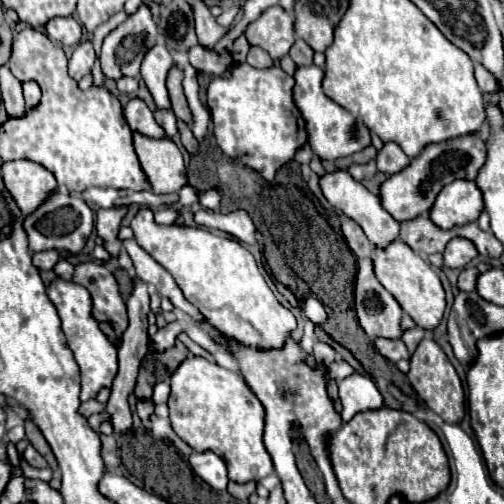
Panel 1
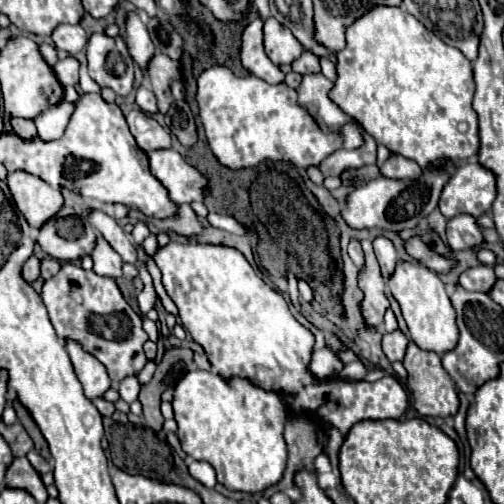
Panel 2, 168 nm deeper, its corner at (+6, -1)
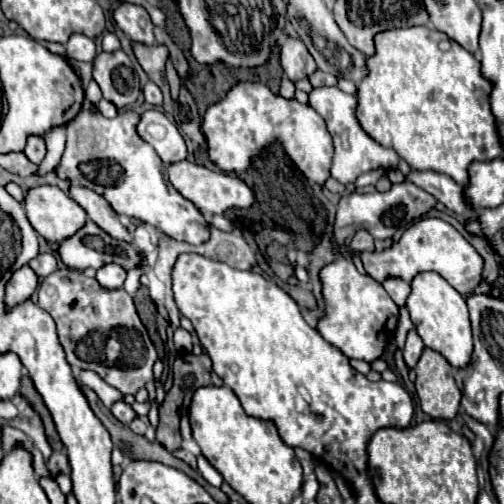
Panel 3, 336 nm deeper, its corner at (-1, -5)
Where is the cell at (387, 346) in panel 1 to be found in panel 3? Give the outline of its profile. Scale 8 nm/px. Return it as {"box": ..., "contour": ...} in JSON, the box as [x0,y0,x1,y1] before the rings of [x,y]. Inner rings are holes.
{"box":[404,329,424,367],"contour":[[[410,329],[408,339],[406,339],[406,347],[404,347],[404,361],[408,367],[414,367],[422,355],[424,343],[420,339],[420,335],[416,333],[416,329]]]}

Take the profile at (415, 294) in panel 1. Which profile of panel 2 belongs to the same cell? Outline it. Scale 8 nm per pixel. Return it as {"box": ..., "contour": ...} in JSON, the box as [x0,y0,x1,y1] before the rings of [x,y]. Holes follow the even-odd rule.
{"box":[387,261,459,353],"contour":[[[399,261],[393,275],[387,281],[387,287],[401,307],[401,313],[403,313],[403,319],[409,327],[411,339],[421,349],[445,353],[455,347],[457,337],[459,337],[459,331],[455,325],[455,313],[453,313],[451,301],[445,293],[445,287],[443,287],[441,279],[437,277],[437,273],[433,273],[431,269],[427,269],[419,263]]]}

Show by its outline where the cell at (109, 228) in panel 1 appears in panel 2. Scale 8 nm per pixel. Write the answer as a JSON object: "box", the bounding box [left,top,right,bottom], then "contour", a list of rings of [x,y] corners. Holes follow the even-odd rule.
{"box":[93,235,121,277],"contour":[[[99,235],[97,243],[93,247],[93,271],[97,275],[105,275],[105,277],[121,277],[121,257],[113,251],[113,247]]]}

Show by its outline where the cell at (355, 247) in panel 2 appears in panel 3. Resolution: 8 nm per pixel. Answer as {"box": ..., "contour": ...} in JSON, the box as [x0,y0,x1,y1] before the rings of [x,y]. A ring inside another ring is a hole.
{"box":[360,217,484,297],"contour":[[[422,217],[402,233],[400,241],[380,251],[364,251],[360,253],[360,259],[364,263],[366,273],[380,283],[390,277],[400,277],[410,283],[418,273],[434,271],[442,275],[462,297],[470,297],[480,285],[484,267],[484,259],[480,257],[480,253],[450,223],[438,217]]]}

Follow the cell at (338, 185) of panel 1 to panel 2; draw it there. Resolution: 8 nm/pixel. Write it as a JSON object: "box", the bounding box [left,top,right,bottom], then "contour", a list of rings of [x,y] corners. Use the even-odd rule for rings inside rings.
{"box":[373,237,397,279],"contour":[[[377,237],[373,241],[373,249],[375,249],[375,255],[377,255],[377,261],[381,265],[381,273],[383,277],[387,279],[389,273],[393,273],[395,265],[397,265],[397,251],[393,247],[393,243],[387,239],[387,237]]]}

